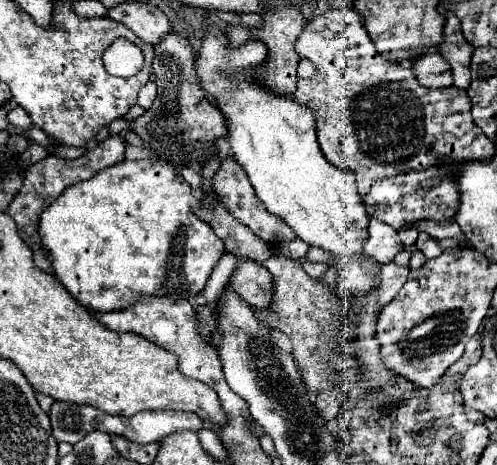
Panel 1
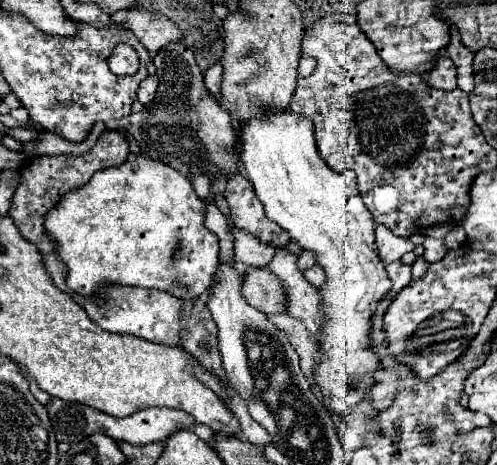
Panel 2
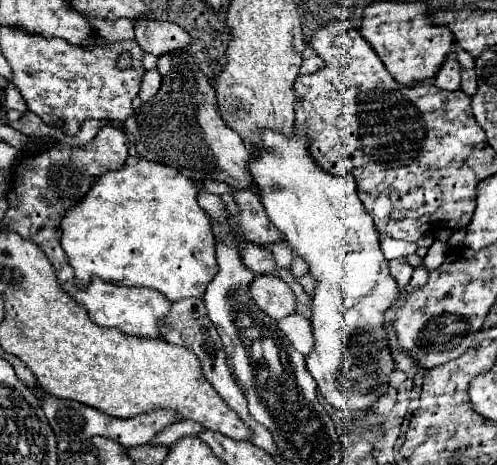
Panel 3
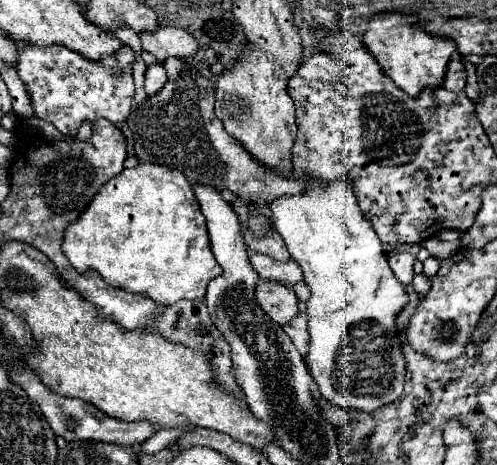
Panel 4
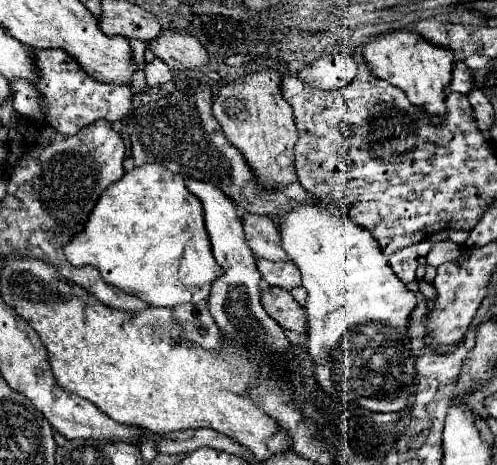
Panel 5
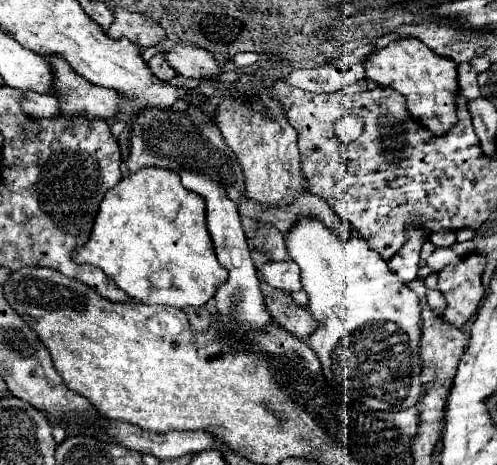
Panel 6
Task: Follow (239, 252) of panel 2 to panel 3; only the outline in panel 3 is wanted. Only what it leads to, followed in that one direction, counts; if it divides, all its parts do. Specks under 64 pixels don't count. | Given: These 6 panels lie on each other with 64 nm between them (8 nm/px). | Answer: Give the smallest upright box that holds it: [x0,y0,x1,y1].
[240,242,274,274]

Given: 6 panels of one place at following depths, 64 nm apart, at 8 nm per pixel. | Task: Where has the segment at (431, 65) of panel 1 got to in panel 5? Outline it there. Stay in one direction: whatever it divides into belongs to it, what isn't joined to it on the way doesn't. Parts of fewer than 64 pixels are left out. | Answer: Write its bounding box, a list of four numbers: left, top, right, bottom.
[448,62,472,94]

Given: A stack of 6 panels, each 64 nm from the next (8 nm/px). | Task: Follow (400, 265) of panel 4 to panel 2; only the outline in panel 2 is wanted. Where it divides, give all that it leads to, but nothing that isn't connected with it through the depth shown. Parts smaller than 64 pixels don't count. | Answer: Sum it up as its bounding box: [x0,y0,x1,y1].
[386,262,410,296]

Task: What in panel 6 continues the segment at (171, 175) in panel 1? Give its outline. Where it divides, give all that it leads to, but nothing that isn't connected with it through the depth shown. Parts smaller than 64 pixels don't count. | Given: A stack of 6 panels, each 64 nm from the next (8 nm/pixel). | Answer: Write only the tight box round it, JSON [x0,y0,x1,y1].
[72,166,228,308]

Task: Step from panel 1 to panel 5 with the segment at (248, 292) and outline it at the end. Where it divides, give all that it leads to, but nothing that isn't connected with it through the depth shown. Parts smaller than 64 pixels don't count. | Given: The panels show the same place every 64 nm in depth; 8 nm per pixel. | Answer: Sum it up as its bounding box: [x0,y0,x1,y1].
[260,288,306,334]

